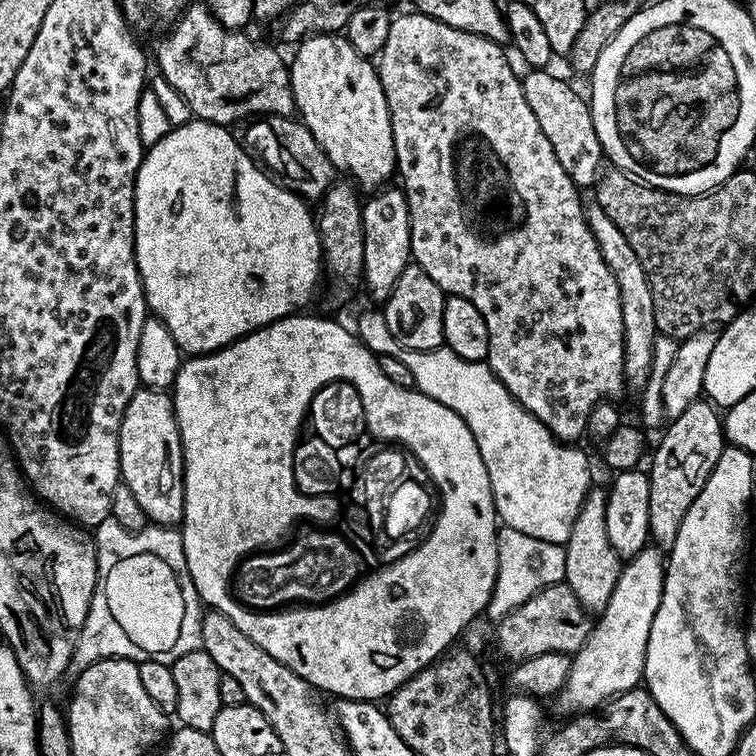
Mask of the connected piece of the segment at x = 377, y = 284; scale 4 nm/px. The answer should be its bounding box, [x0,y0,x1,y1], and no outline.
[362,186,412,302]

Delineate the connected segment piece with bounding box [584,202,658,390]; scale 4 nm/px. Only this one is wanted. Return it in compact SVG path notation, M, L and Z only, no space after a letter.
M595 202L589 203L584 210L590 230L600 247L606 266L614 274L618 282L618 294L622 298L622 326L624 327L624 379L629 389L642 390L648 385L652 359L654 358L654 342L658 335L654 322L654 298L650 294L650 282L642 270L642 262L638 262L638 254L630 250L630 242L626 242L622 230L610 222L610 217Z

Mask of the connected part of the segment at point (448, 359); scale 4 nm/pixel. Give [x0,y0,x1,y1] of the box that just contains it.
[354,310,593,542]

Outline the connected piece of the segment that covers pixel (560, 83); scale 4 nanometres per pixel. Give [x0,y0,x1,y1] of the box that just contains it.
[522,70,605,189]

